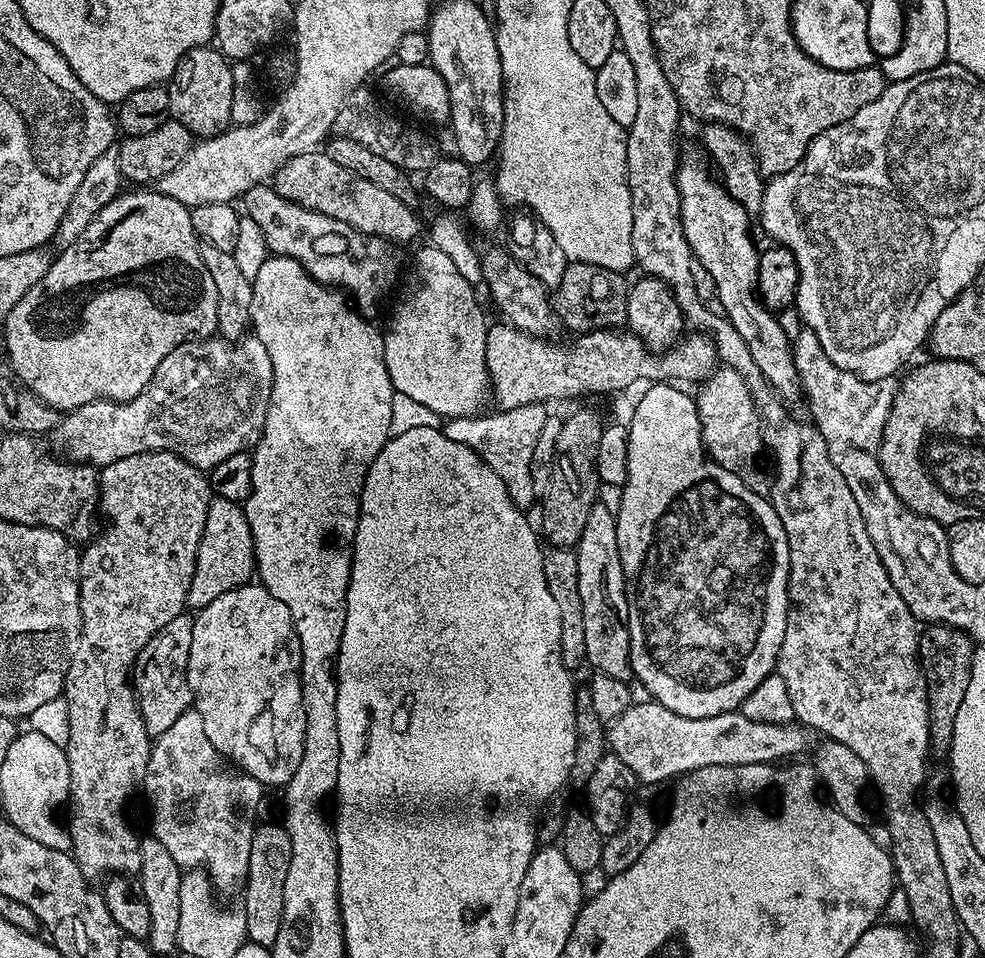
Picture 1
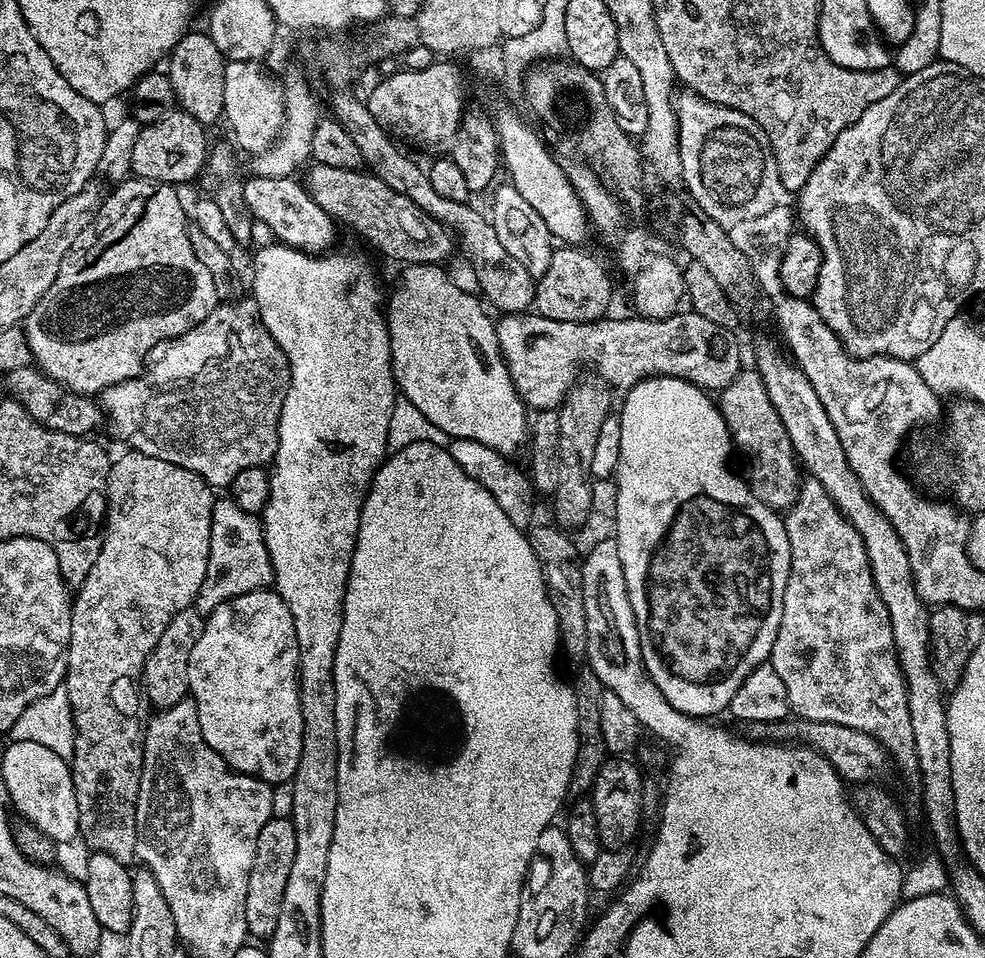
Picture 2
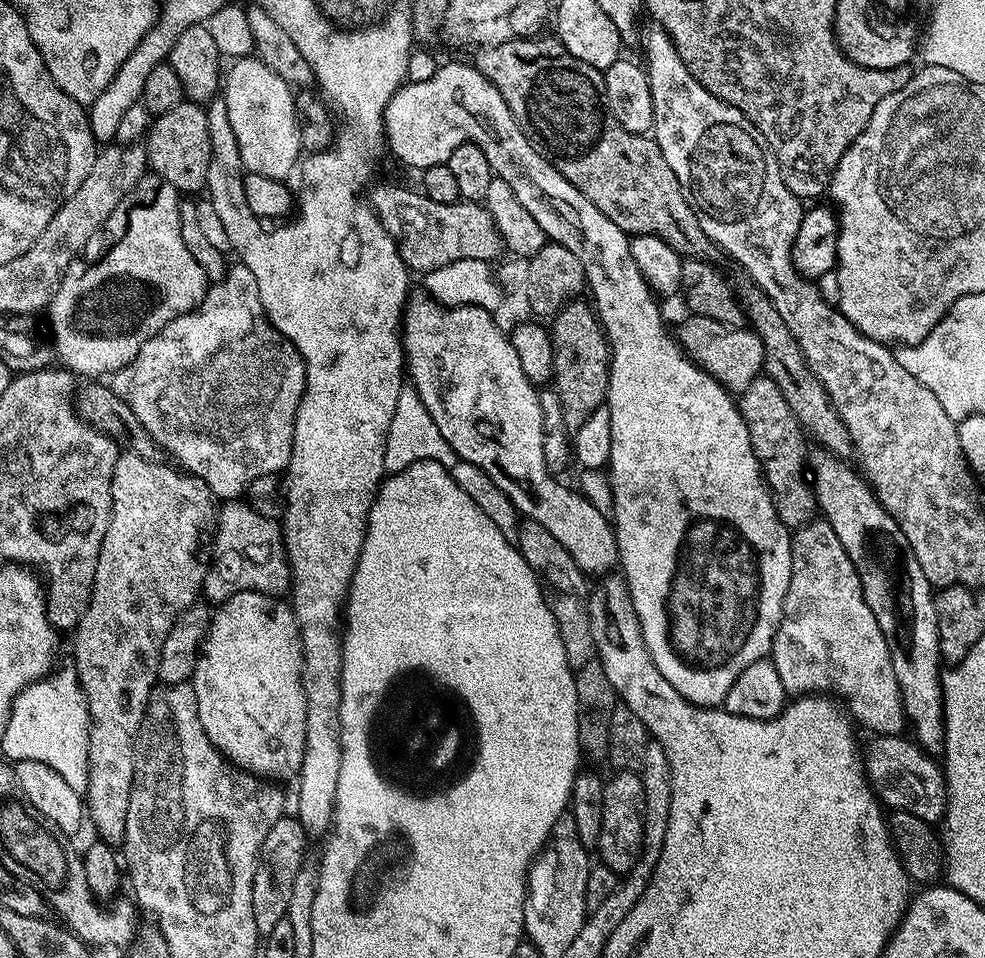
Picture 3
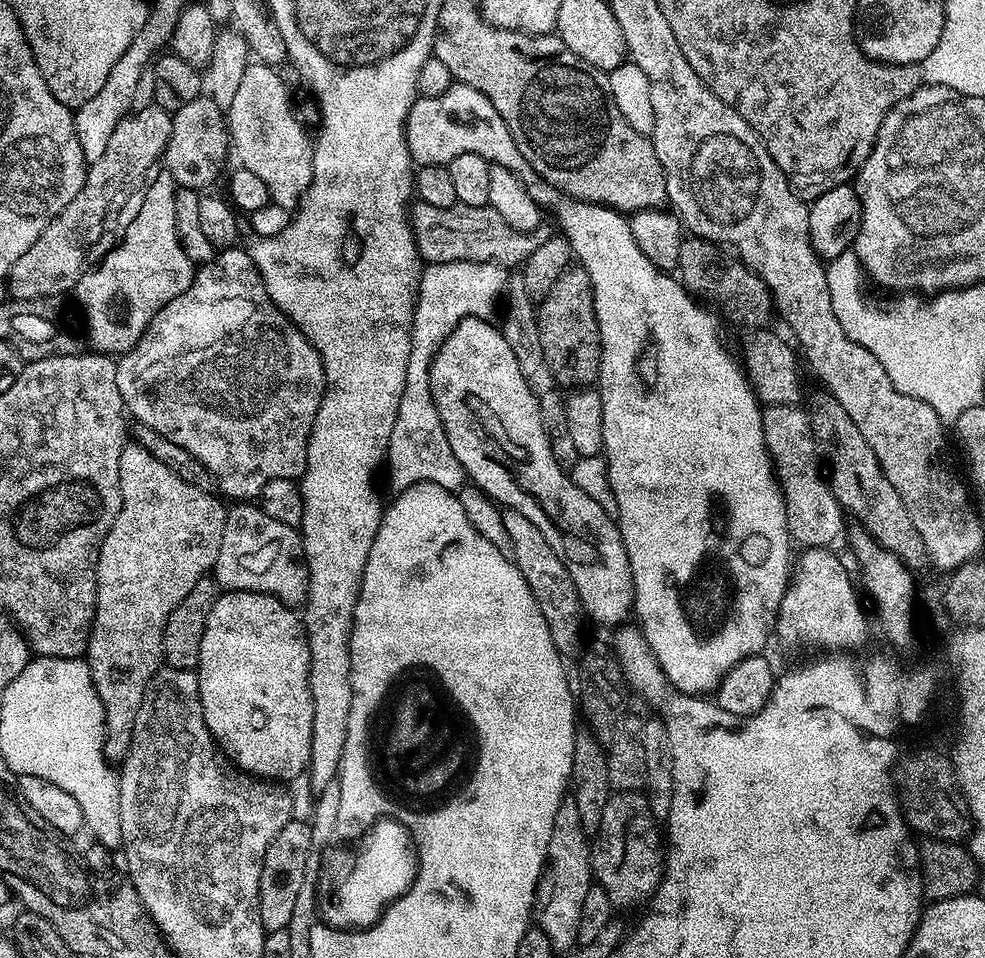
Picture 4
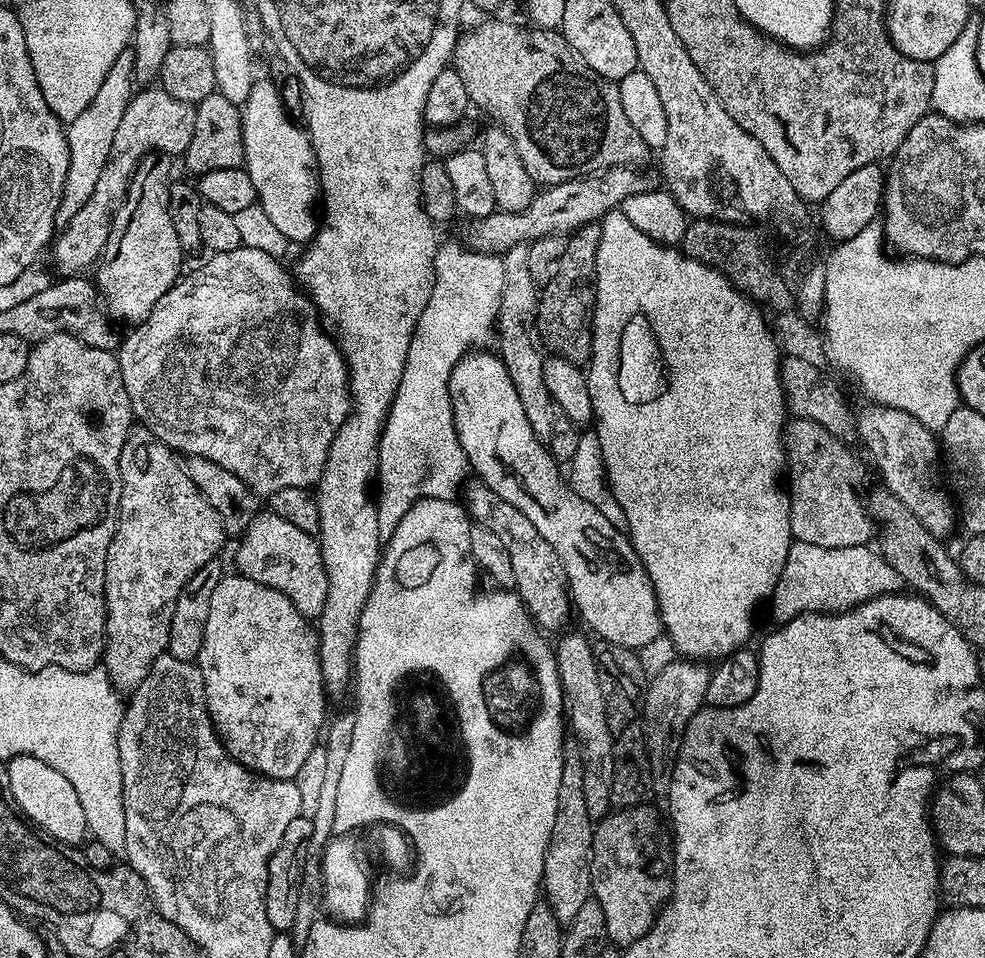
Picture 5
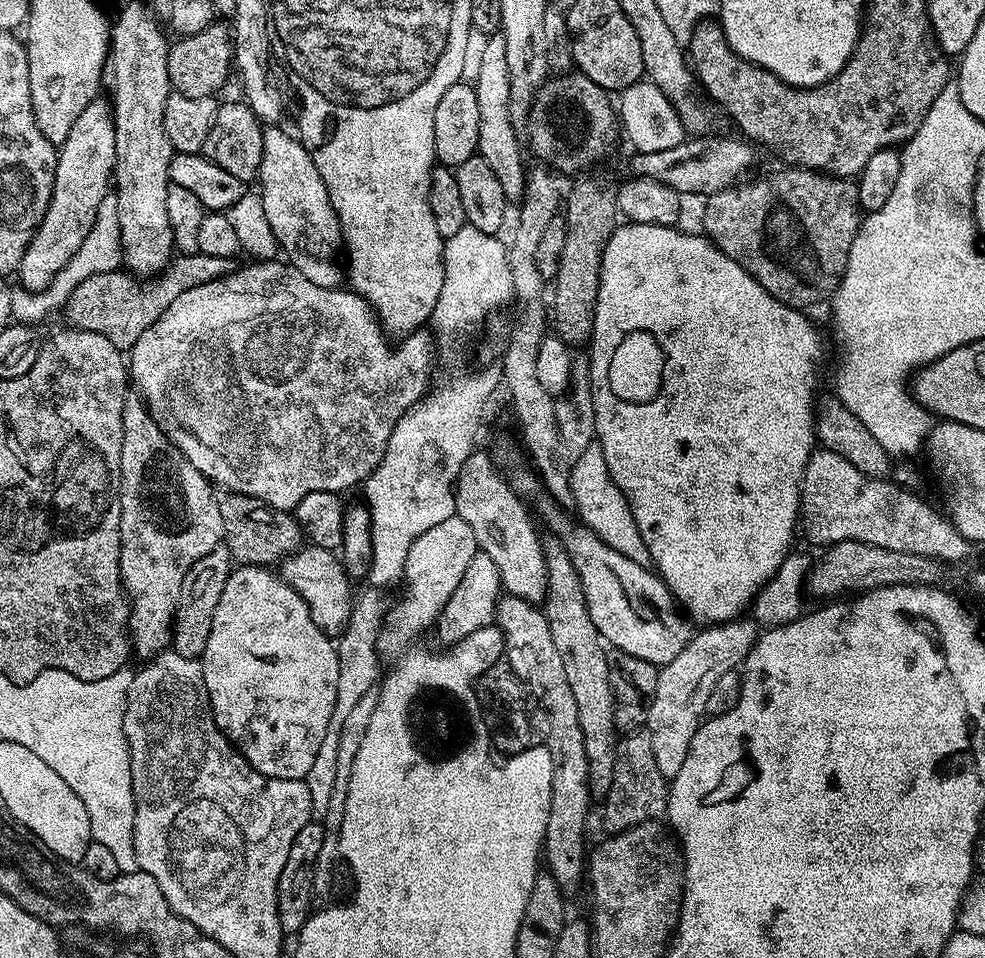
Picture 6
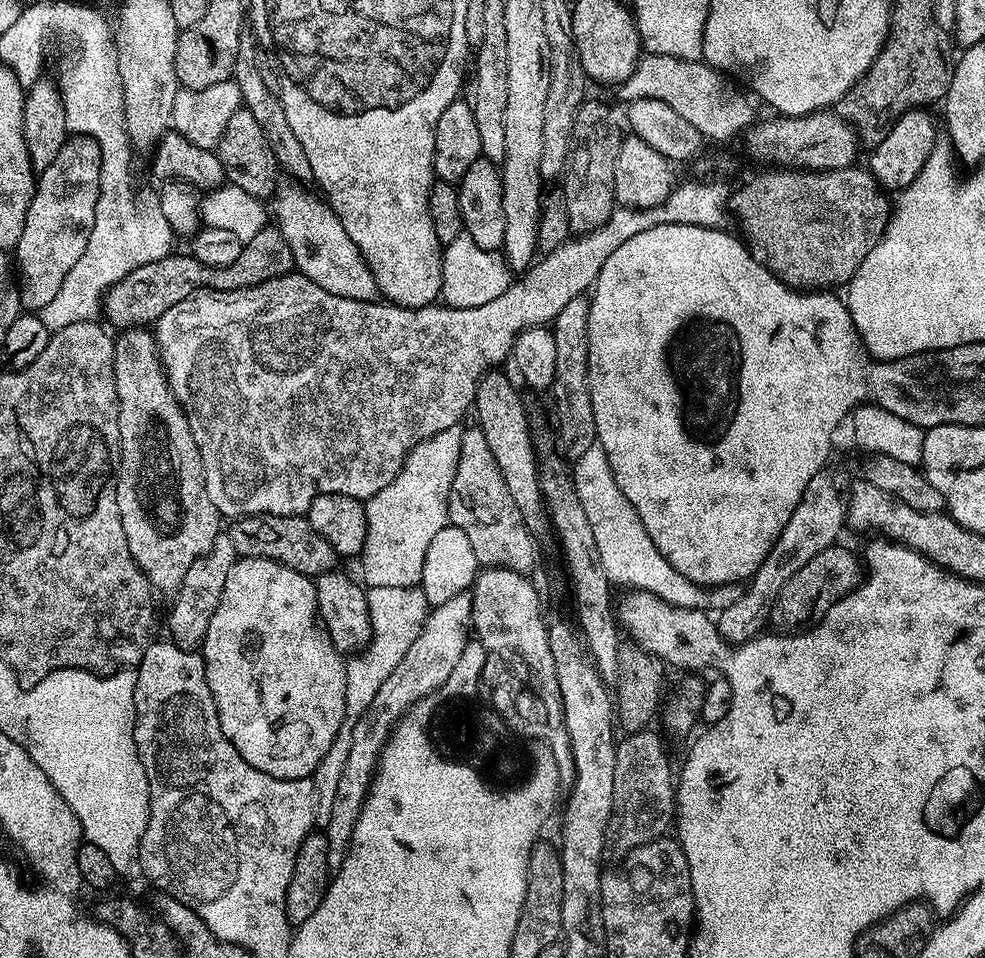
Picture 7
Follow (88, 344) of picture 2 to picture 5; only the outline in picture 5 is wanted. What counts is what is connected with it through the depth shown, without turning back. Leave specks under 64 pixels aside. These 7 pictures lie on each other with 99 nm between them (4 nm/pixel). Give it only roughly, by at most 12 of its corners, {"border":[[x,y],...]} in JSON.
{"border":[[149,154],[116,211],[94,283],[141,324],[182,275],[173,157]]}

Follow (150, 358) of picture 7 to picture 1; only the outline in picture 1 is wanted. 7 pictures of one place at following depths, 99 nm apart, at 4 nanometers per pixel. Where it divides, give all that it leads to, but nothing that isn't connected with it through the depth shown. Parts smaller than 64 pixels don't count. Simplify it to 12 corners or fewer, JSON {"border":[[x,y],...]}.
{"border":[[173,452],[98,479],[62,693],[70,854],[136,874],[152,740],[130,677],[185,611],[209,477]]}

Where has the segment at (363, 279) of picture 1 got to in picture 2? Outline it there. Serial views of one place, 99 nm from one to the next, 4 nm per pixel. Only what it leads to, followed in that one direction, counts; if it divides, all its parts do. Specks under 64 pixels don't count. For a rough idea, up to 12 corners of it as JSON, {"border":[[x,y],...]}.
{"border":[[295,175],[244,180],[248,212],[279,243],[313,254],[337,221]]}

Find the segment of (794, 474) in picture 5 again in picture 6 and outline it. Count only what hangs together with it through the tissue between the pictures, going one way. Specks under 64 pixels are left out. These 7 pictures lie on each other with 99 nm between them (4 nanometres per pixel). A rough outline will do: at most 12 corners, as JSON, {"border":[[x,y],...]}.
{"border":[[823,446],[802,532],[959,565],[969,537],[907,487]]}

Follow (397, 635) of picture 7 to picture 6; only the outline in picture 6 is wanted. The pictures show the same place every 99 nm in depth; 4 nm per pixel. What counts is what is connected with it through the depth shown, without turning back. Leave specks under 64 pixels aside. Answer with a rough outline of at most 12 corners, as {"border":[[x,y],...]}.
{"border":[[365,587],[340,633],[338,698],[310,766],[312,820],[322,822],[338,770],[338,734],[381,679],[376,635],[390,611]]}

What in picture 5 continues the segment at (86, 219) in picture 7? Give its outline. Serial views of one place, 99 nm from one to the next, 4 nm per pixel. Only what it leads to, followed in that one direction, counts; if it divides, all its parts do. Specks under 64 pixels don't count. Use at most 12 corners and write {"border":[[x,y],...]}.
{"border":[[124,48],[94,102],[67,125],[70,166],[57,225],[94,194],[134,95]]}

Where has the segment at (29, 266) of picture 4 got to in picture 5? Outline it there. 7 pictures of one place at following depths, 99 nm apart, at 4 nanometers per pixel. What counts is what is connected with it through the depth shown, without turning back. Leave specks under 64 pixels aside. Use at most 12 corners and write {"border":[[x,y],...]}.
{"border":[[159,86],[126,106],[90,202],[51,245],[61,277],[103,257],[140,159],[182,154],[196,110]]}

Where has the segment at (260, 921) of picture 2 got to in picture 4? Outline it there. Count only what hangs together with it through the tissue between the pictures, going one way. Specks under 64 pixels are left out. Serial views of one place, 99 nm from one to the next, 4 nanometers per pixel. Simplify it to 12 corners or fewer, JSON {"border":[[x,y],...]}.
{"border":[[290,819],[262,862],[265,933],[287,928],[313,850],[311,823]]}

